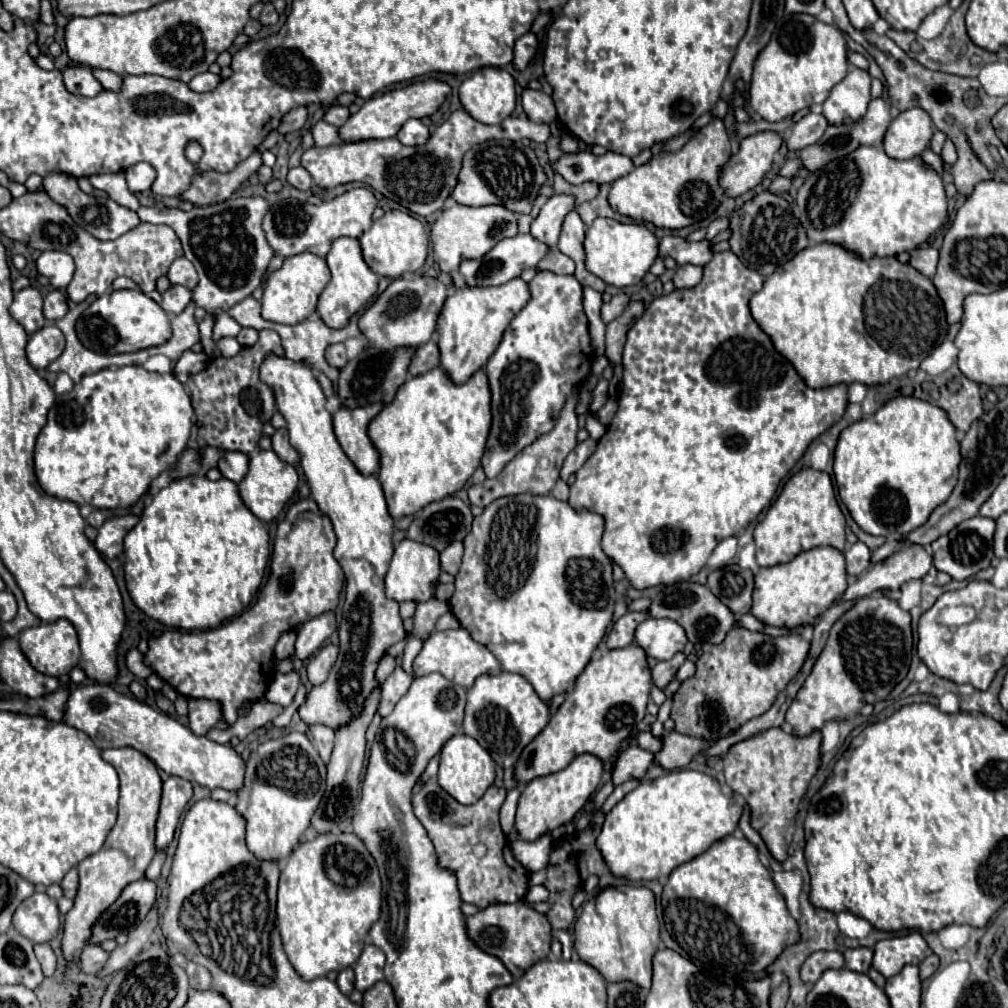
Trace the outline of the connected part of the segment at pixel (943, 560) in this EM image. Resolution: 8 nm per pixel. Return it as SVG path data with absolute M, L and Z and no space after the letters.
M977 515L973 519L963 521L959 527L955 527L951 533L947 533L945 537L937 539L931 545L933 547L933 565L957 581L965 581L965 579L973 577L977 571L987 569L991 565L993 533L995 533L995 519Z

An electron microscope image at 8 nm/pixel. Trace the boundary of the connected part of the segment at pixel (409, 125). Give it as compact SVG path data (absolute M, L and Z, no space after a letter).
M409 119L397 133L403 145L423 145L429 139L429 129L419 119Z

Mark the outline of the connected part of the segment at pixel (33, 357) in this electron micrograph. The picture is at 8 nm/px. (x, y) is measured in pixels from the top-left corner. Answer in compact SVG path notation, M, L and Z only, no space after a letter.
M43 327L31 335L27 343L27 361L35 369L45 369L55 361L65 347L63 333L57 327Z

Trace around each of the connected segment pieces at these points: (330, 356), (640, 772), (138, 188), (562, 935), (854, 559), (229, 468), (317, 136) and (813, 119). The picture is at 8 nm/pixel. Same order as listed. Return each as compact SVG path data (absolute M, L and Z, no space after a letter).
M335 343L331 347L327 347L325 351L325 359L331 367L337 367L341 369L345 363L347 363L347 353L345 353L345 345L343 343Z
M637 745L625 749L613 769L613 783L621 785L633 777L641 779L647 773L647 769L653 765L653 757L655 757L653 753L637 747Z
M149 163L131 165L129 169L125 169L125 175L127 175L127 185L133 193L149 191L151 185L155 183L155 167L151 167Z
M557 931L555 937L561 941L563 945L563 959L571 959L573 957L573 937L567 931Z
M857 541L853 545L847 545L845 549L845 561L847 561L847 573L849 577L859 577L861 573L865 573L869 569L869 559L871 559L871 551L867 549L865 543Z
M227 451L219 459L219 471L233 483L241 483L241 479L247 475L247 467L249 467L249 457L239 451Z
M320 120L312 129L312 135L315 145L319 147L327 147L332 144L340 144L338 128Z
M809 111L801 121L797 121L791 131L789 131L789 137L787 137L787 147L791 151L799 151L807 145L813 145L827 129L827 119L821 115L821 113L815 113L815 111Z

